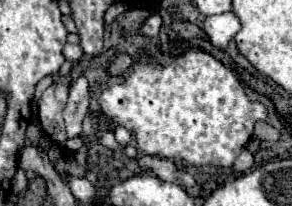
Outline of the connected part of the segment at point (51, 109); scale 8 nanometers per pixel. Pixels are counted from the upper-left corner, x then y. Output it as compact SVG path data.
M53 83L42 93L40 101L38 101L38 109L40 109L40 123L44 133L56 141L58 145L62 145L64 149L76 153L82 145L82 139L68 139L66 131L64 131L64 119L62 119L62 109L66 105L68 99L68 87L62 83Z

